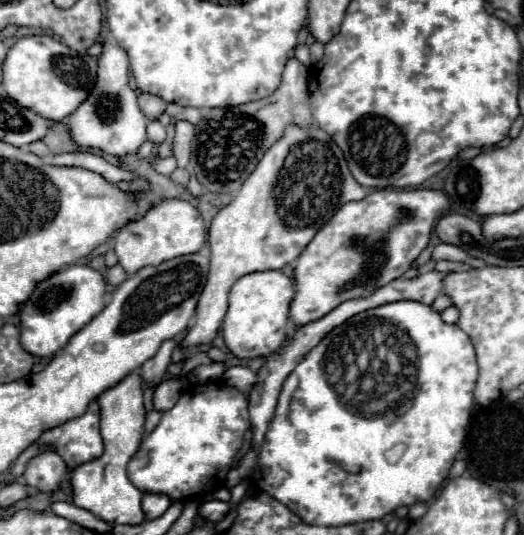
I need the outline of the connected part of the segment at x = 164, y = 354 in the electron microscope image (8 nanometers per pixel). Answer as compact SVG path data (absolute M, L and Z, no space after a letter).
M175 340L163 342L161 348L157 350L157 354L141 366L141 376L143 376L143 380L145 380L147 384L157 386L157 384L161 382L161 376L165 374L167 366L171 364L171 352L173 352L175 344L177 344Z

